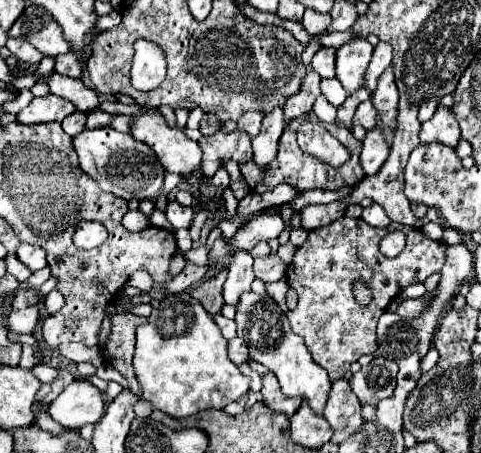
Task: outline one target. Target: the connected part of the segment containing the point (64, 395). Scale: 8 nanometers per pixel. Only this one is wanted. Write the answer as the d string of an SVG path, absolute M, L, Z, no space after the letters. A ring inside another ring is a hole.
M73 380L51 402L49 414L69 430L77 430L85 424L97 424L105 414L105 396L91 382Z

